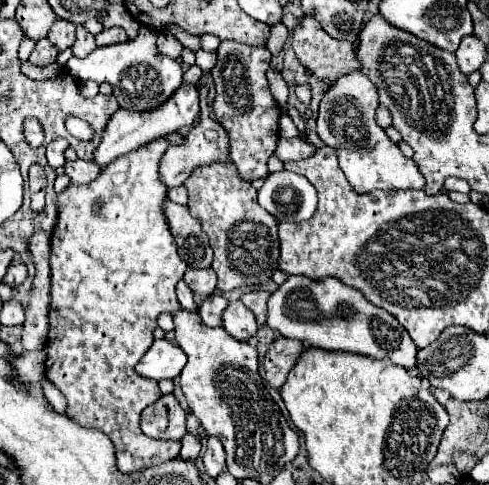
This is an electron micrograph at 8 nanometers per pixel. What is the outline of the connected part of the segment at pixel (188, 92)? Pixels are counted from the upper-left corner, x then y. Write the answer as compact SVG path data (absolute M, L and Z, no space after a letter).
M181 84L177 88L177 92L173 92L171 98L167 98L167 102L161 104L159 108L145 110L145 112L133 112L133 110L119 108L117 114L113 114L113 118L109 118L109 122L103 130L101 142L93 152L93 162L97 166L107 166L109 162L119 158L121 154L127 154L127 152L147 144L153 138L165 136L169 132L177 132L183 126L191 126L197 120L197 116L199 116L199 92L191 84Z

